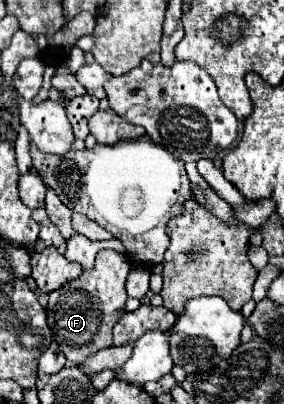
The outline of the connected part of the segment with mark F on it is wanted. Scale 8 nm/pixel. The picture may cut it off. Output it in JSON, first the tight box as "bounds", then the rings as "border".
{"bounds":[47,249,131,365],"border":[[[109,249],[99,251],[93,269],[83,271],[77,279],[73,279],[73,283],[65,283],[65,287],[59,287],[59,291],[49,293],[47,321],[53,339],[61,345],[61,351],[65,351],[69,363],[79,365],[91,353],[103,347],[111,347],[111,329],[125,311],[125,279],[129,271],[131,265],[125,255]]]}

